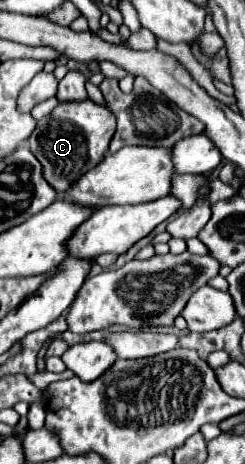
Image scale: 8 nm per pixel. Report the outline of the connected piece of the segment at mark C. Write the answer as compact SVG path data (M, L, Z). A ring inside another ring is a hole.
M91 99L79 101L79 103L59 103L45 121L37 123L35 131L29 137L29 149L43 165L45 181L57 193L65 193L65 189L69 189L69 185L73 185L73 181L77 181L77 177L85 175L89 169L93 169L101 163L101 159L105 157L105 153L109 149L109 141L111 141L113 133L115 133L115 117L105 105L97 105Z

